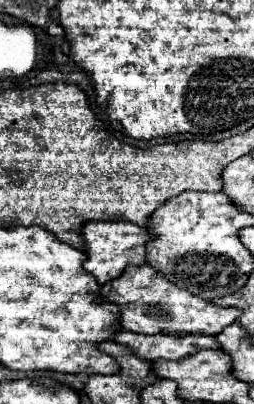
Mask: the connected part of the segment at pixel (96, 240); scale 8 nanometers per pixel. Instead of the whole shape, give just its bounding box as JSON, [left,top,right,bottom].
[84,221,152,285]

